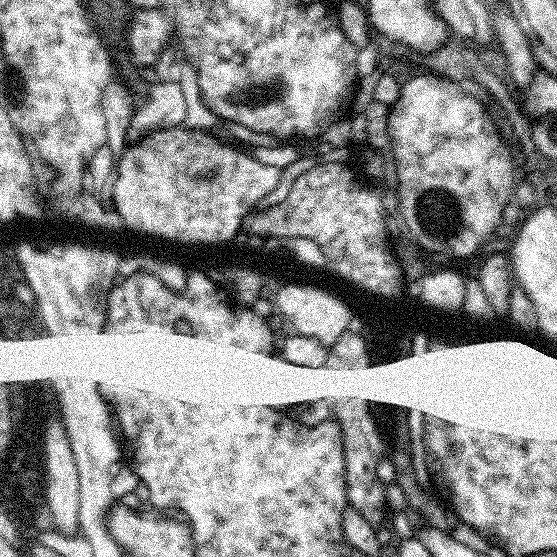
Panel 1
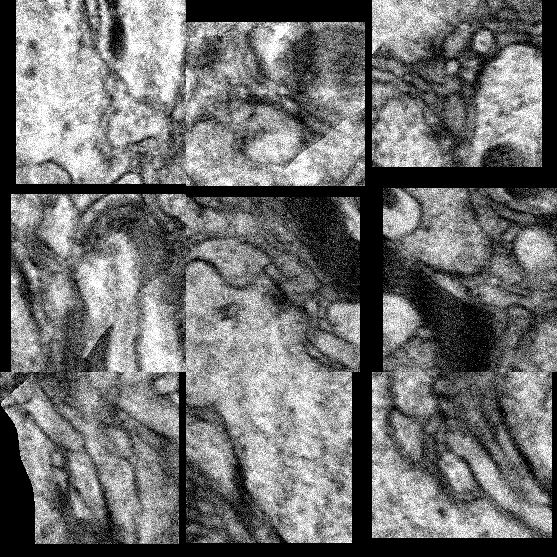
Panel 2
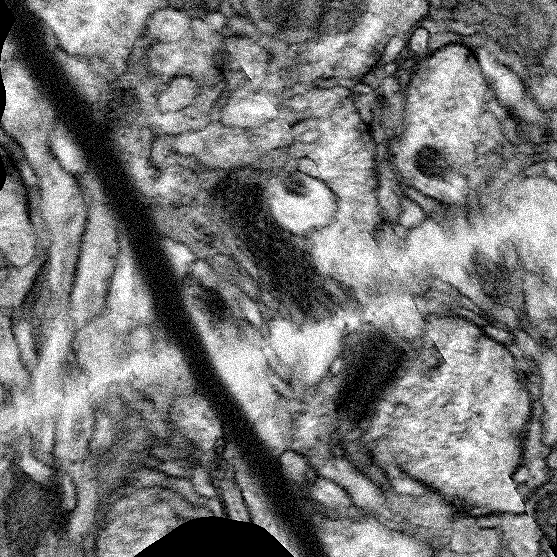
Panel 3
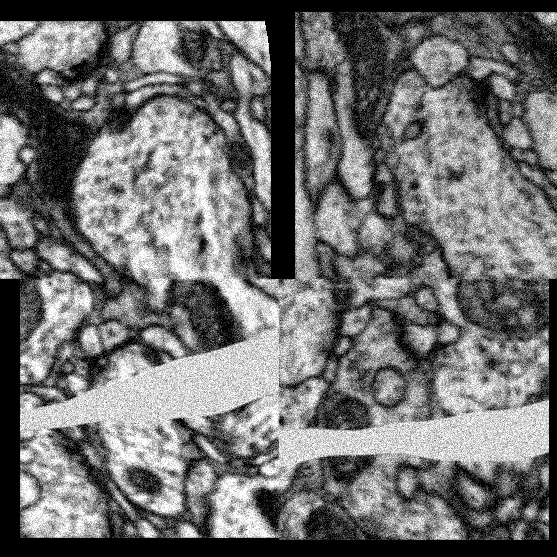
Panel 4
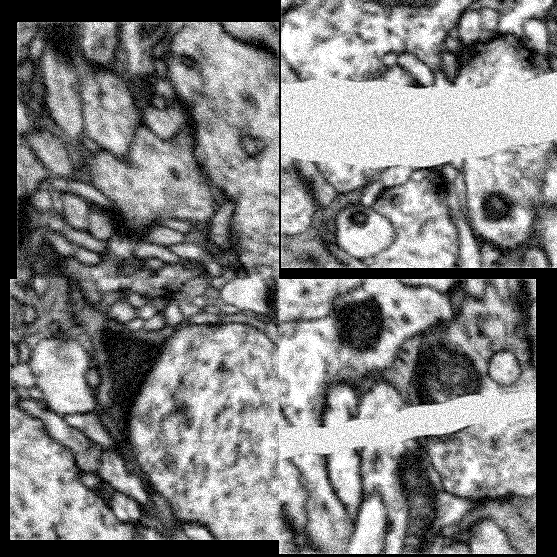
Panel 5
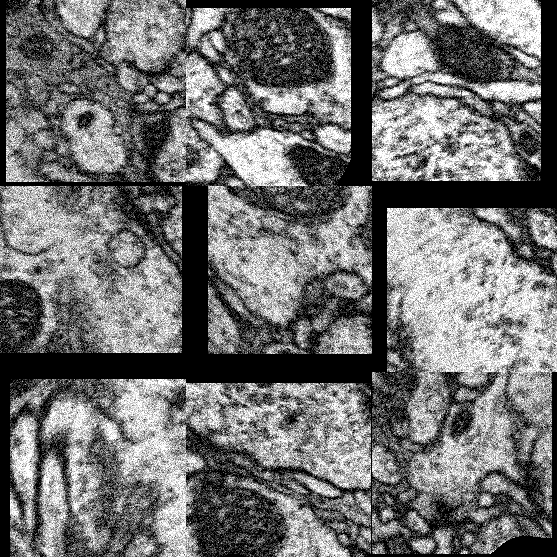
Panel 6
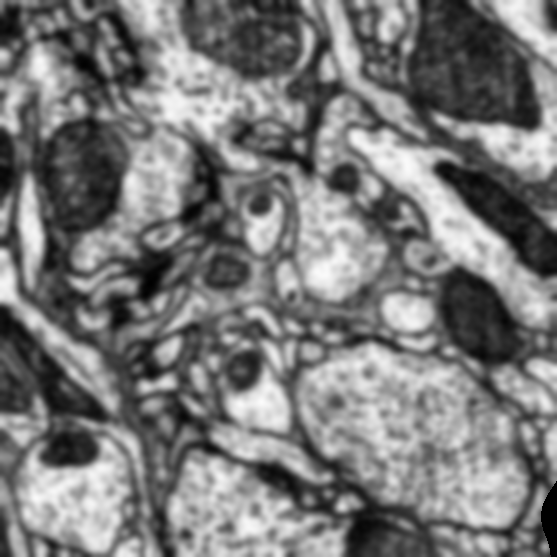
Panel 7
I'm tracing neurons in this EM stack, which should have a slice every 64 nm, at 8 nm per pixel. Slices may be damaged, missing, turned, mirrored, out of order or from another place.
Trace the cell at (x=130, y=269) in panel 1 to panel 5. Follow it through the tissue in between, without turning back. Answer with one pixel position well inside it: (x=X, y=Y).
(x=486, y=541)

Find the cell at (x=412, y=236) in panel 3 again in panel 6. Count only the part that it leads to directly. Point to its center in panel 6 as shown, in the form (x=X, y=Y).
(x=409, y=56)

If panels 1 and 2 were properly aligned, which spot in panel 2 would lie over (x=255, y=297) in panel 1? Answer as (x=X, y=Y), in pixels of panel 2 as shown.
(x=308, y=300)

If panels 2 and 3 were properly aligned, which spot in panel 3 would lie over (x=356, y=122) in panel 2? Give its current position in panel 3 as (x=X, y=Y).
(x=287, y=85)

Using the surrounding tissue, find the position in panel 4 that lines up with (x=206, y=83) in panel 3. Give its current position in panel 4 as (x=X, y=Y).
(x=409, y=368)

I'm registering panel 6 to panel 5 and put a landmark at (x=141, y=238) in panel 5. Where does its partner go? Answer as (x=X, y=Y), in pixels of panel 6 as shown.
(x=459, y=514)

